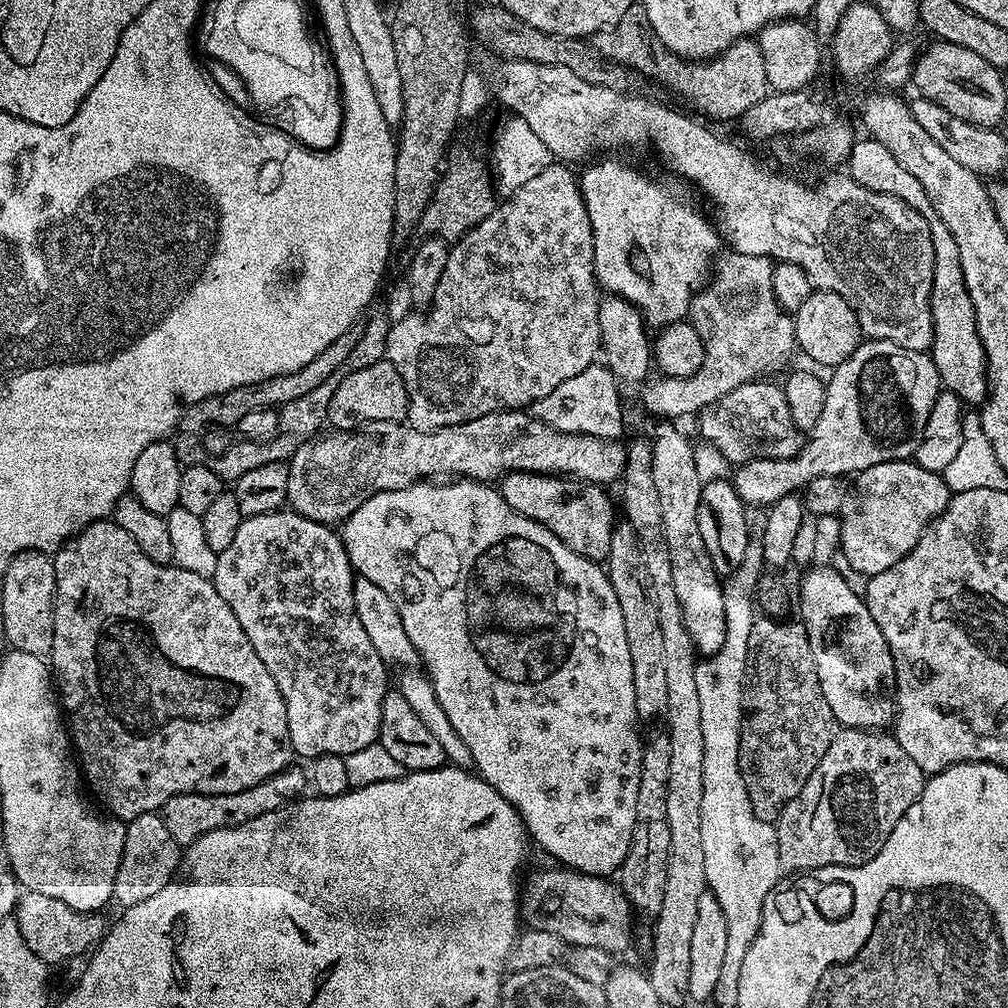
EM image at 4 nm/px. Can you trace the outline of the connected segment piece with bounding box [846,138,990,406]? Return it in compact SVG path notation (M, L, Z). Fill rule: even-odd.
M871 138L857 139L852 146L852 153L846 161L847 171L851 177L870 190L889 192L902 202L914 206L922 218L928 220L930 236L934 238L934 270L932 271L932 325L934 338L930 355L940 375L940 383L949 392L959 396L965 405L983 405L990 395L988 378L988 359L976 329L974 306L970 302L970 294L962 278L962 266L958 262L958 246L954 243L954 234L950 234L950 226L938 218L938 210L926 198L926 190L922 190L918 178L910 174L910 170L894 159L894 154L882 146L882 142Z

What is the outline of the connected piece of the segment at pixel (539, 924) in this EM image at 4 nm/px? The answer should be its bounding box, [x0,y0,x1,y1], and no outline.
[520,866,632,954]

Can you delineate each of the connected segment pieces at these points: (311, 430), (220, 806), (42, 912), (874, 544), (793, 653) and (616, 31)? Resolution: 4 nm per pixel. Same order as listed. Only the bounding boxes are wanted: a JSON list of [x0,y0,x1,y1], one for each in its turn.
[[214,375,339,478],[162,766,306,846],[14,890,106,966],[840,458,954,578],[738,615,838,822],[590,2,770,122]]

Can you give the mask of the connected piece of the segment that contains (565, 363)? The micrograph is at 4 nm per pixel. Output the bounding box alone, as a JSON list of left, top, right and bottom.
[387,162,601,432]

